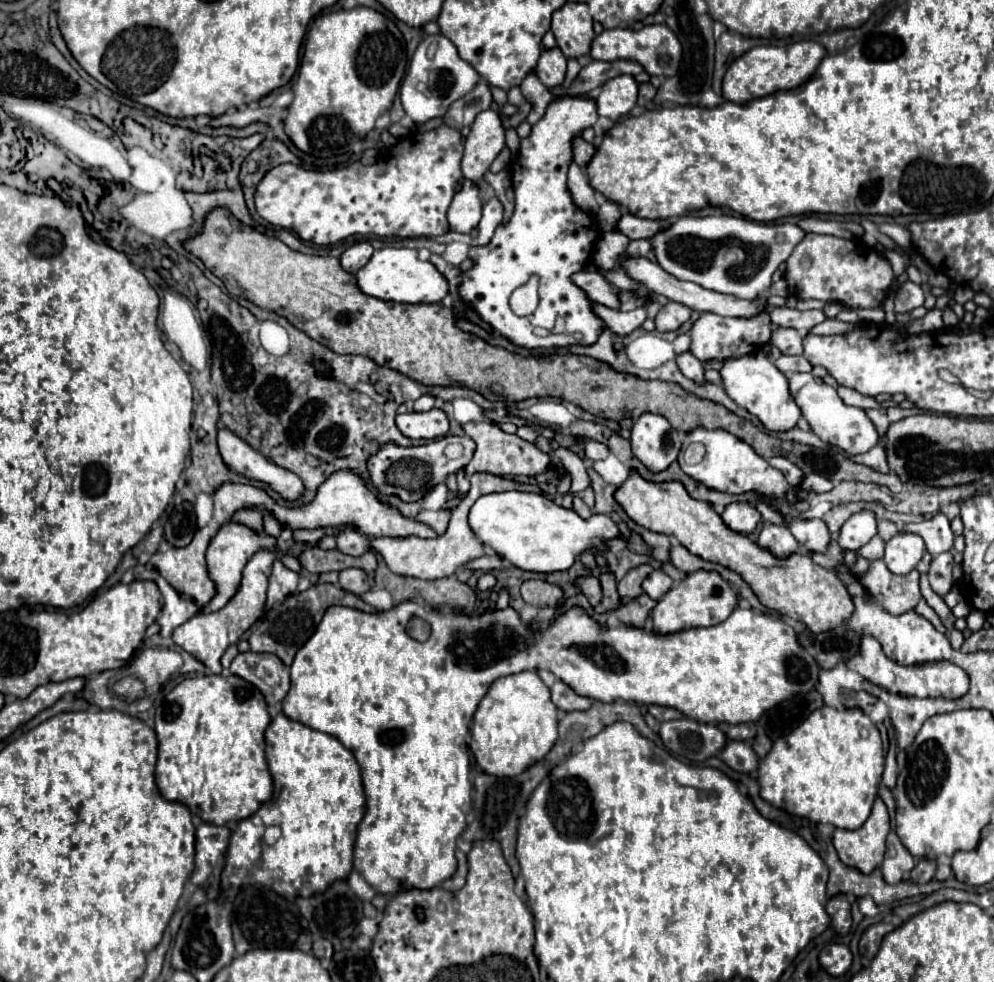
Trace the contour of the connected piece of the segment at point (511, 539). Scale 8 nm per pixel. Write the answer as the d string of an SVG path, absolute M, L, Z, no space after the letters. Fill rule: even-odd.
M487 493L473 503L469 515L469 525L483 545L495 549L499 557L515 567L537 573L569 569L579 553L591 547L603 549L605 541L619 535L619 527L609 515L595 513L589 519L581 519L573 509L563 509L539 493Z

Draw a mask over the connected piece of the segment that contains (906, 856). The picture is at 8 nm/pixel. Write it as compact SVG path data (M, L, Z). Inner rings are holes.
M891 831L887 835L887 853L885 853L885 859L881 863L883 879L887 883L899 883L899 881L907 879L907 875L913 867L915 867L913 855L905 849L905 845L897 837L897 833Z

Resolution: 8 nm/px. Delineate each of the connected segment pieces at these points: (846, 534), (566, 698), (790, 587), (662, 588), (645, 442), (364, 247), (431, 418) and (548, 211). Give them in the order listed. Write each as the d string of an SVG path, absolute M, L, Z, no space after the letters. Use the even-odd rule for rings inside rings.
M859 511L851 515L845 525L841 527L839 545L849 551L857 551L861 545L865 545L873 535L877 533L877 521L873 511Z
M555 681L555 685L551 687L551 701L563 711L585 711L593 703L593 699L577 695L569 685L561 681Z
M631 469L625 483L617 487L615 501L637 525L655 533L675 535L677 541L693 555L739 573L765 607L807 623L813 633L827 633L841 627L855 611L853 599L835 571L817 565L809 553L793 553L785 559L775 557L775 553L759 547L747 535L731 531L707 501L689 497L687 489L679 481L653 483L645 481L639 473L635 473L635 469Z
M655 569L645 581L643 581L643 591L651 597L651 599L661 599L673 585L673 579L669 575L665 575L661 569Z
M643 413L631 427L633 455L653 473L667 469L679 455L683 433L673 429L663 415Z
M367 241L355 243L355 245L351 245L351 247L341 255L341 267L343 267L347 273L357 273L363 265L367 265L367 261L371 259L371 255L373 255L371 243L367 243Z
M437 407L423 413L407 411L403 415L397 415L395 423L397 429L411 439L437 439L449 431L447 415Z
M559 97L553 99L543 117L531 127L529 137L521 139L521 147L517 157L509 163L511 171L511 185L515 193L515 213L511 221L505 227L497 227L493 239L489 245L479 247L473 245L469 249L469 257L475 261L473 269L463 273L463 283L459 285L459 295L465 303L471 303L471 307L503 337L511 339L519 347L537 349L537 347L567 347L567 345L591 345L597 341L603 321L591 311L587 295L571 283L571 275L581 271L587 261L591 261L589 241L599 239L599 229L593 221L593 217L579 207L575 207L571 193L567 189L567 167L571 163L571 139L575 135L581 135L585 127L593 127L597 121L597 107L593 99L581 99L581 97ZM529 275L539 277L539 307L533 315L519 317L509 307L511 293L529 281ZM557 319L563 321L563 331L557 331Z

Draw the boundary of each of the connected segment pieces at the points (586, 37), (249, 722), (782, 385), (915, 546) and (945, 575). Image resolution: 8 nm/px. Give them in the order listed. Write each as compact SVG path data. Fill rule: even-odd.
M567 1L553 13L551 31L555 33L557 45L565 57L587 55L591 41L595 39L589 5Z
M241 677L183 679L155 715L159 753L155 783L169 801L183 803L211 825L251 817L273 795L263 733L271 717L261 691Z
M749 353L737 359L723 361L721 379L727 395L741 407L745 407L751 415L757 415L761 423L769 431L787 431L797 425L801 419L801 409L793 401L787 385L787 377L775 367L773 359L763 353Z
M899 531L887 541L883 561L889 567L889 571L897 575L905 575L917 567L923 553L925 553L925 545L919 535Z
M951 551L933 557L933 561L929 565L929 583L931 583L931 587L933 587L935 593L945 595L951 589L951 585L953 585L951 567L953 567L953 555L951 555Z

